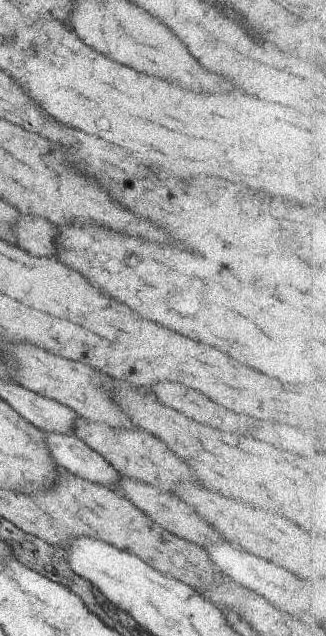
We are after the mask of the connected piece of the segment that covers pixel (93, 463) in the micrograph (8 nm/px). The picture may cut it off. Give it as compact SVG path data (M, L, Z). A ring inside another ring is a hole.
M45 433L45 444L51 458L55 460L55 465L59 464L67 472L87 482L116 491L122 474L115 470L110 462L105 462L88 443L75 435Z

